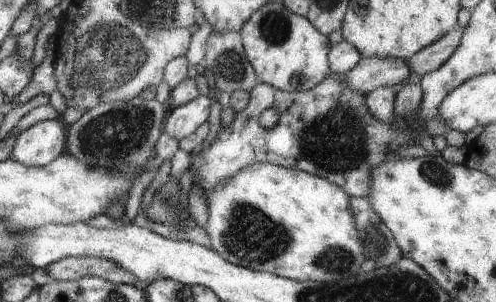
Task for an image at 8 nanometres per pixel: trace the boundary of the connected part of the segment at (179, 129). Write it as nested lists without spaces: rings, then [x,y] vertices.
[[[198,95],[195,99],[170,110],[170,116],[163,125],[163,131],[176,140],[194,133],[204,121],[207,121],[210,99]]]

